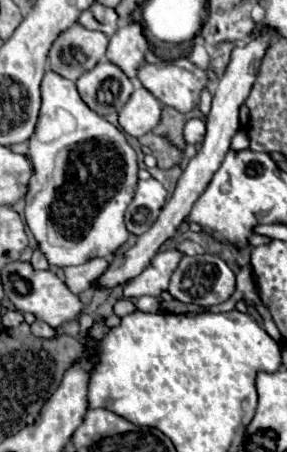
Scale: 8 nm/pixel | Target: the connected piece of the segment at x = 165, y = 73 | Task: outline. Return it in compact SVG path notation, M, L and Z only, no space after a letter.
M187 57L163 63L143 63L137 71L141 85L161 103L183 113L199 103L199 93L207 85L207 73L195 67Z

